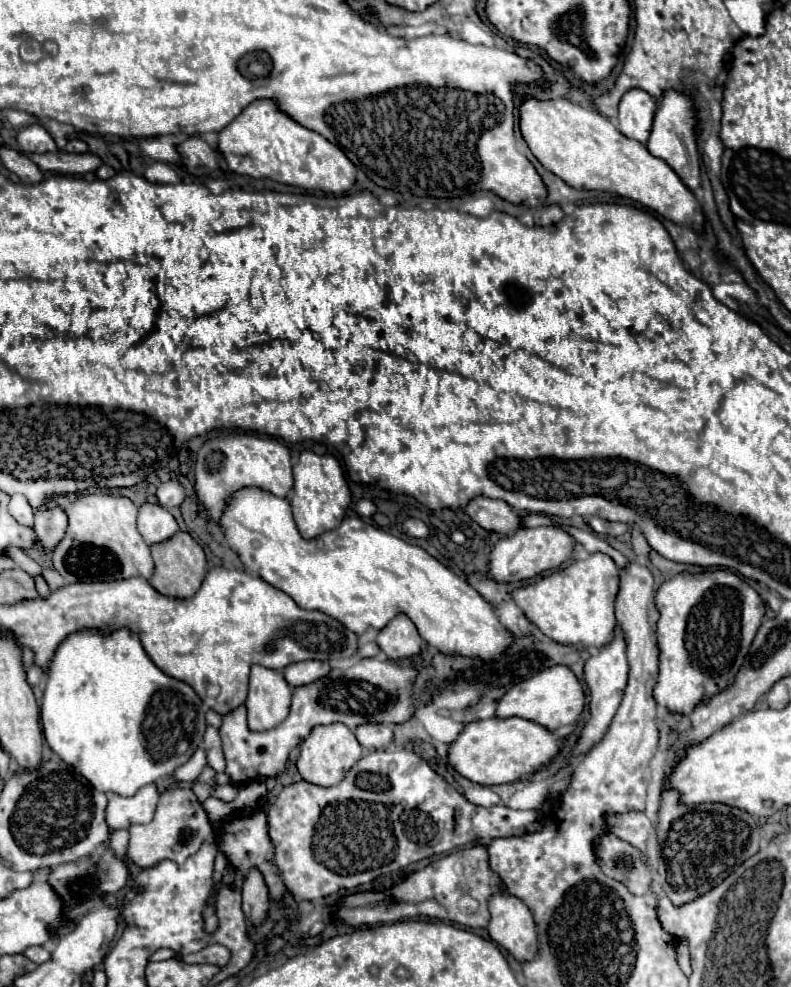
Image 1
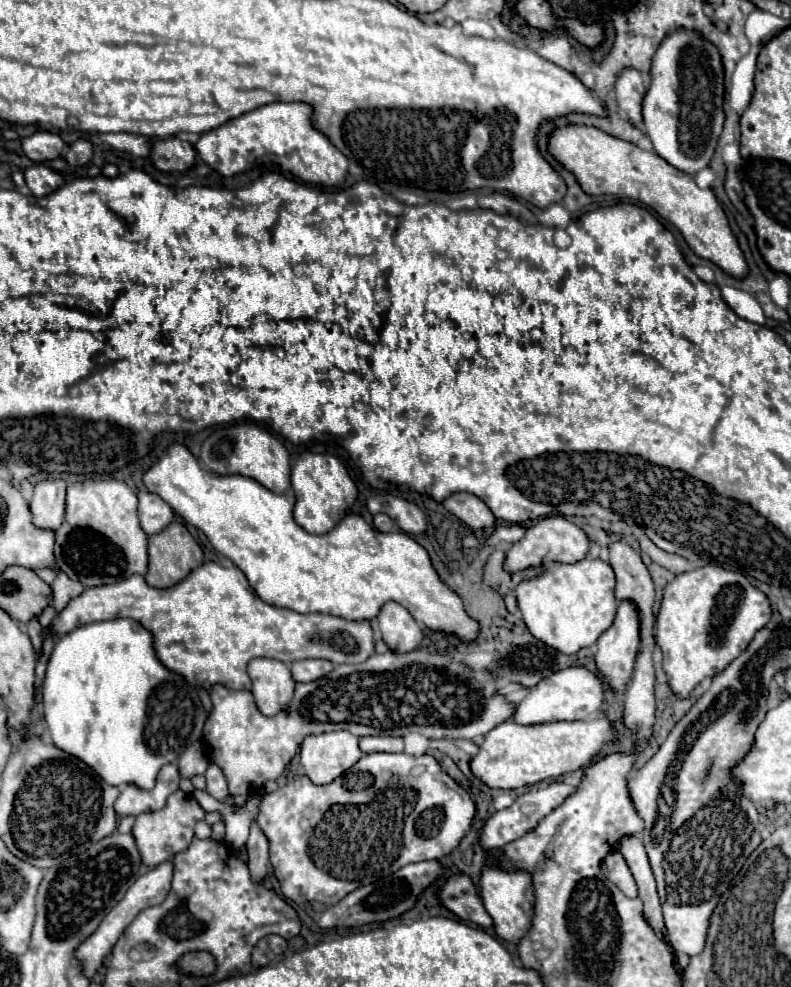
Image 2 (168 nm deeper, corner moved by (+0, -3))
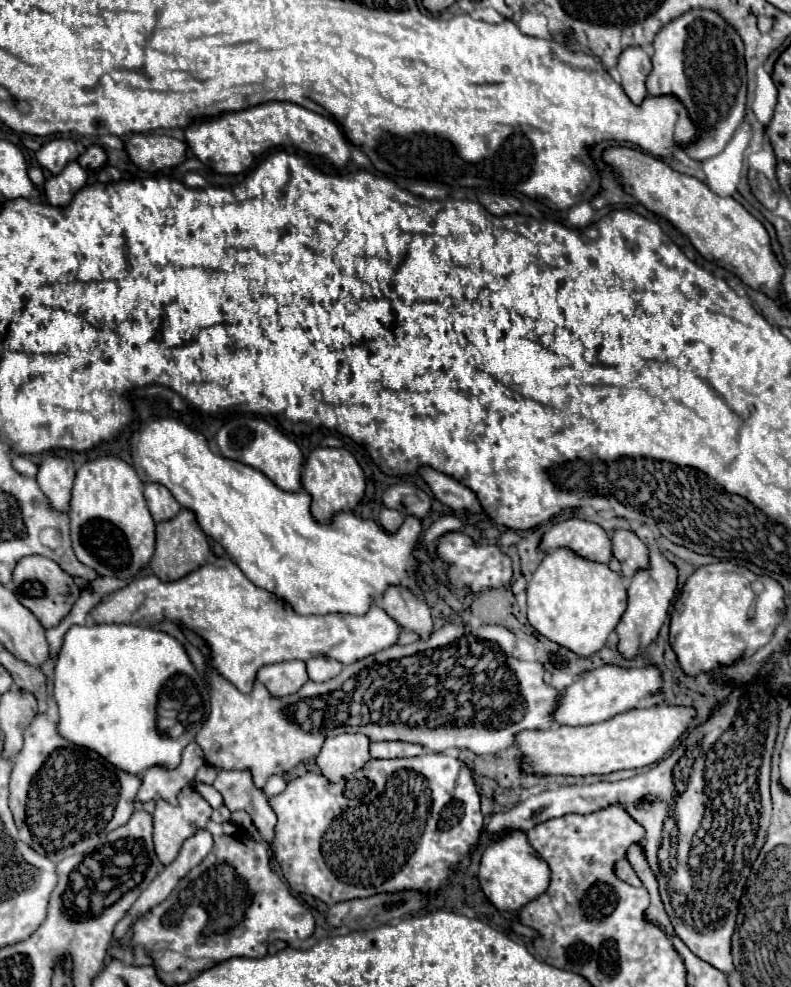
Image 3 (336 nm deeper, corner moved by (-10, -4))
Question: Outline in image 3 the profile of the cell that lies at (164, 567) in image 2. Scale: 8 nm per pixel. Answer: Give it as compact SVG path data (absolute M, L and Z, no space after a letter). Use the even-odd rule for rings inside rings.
M183 508L171 520L157 524L157 544L155 544L153 560L149 564L151 564L155 576L159 576L163 582L169 582L169 580L179 580L179 578L187 576L189 572L197 570L199 566L203 566L207 562L209 552L211 552L211 548L209 548L207 536L199 528L195 514L187 508Z

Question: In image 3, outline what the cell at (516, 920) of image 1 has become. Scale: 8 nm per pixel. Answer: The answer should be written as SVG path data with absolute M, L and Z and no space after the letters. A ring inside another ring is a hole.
M505 832L505 836L497 836L497 840L489 840L485 844L479 868L479 884L495 908L519 910L547 890L549 866L545 860L541 860L541 856L537 856L525 832Z

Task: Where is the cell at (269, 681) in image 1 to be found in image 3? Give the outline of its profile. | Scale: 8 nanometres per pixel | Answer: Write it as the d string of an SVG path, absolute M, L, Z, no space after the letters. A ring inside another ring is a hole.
M291 660L263 666L257 672L257 680L261 680L273 696L287 696L295 694L309 680L309 676L305 670L305 662Z

